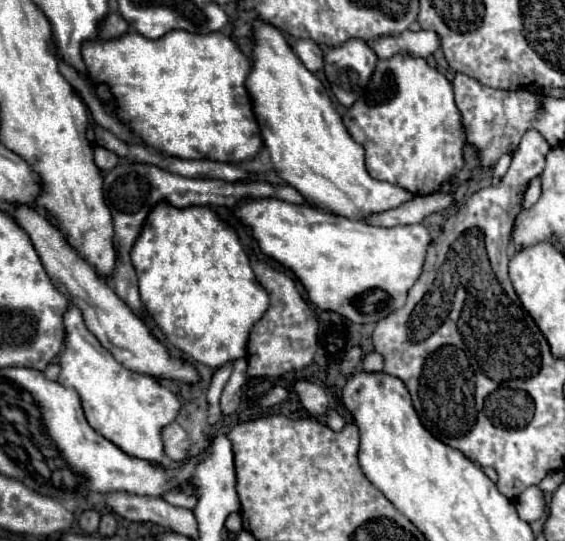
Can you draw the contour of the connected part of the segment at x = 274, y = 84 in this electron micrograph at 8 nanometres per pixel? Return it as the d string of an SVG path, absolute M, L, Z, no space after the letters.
M257 18L253 20L253 38L253 66L245 86L253 98L261 138L271 152L277 174L317 208L355 220L411 200L411 192L369 176L363 148L347 134L325 86L303 66L285 36Z

